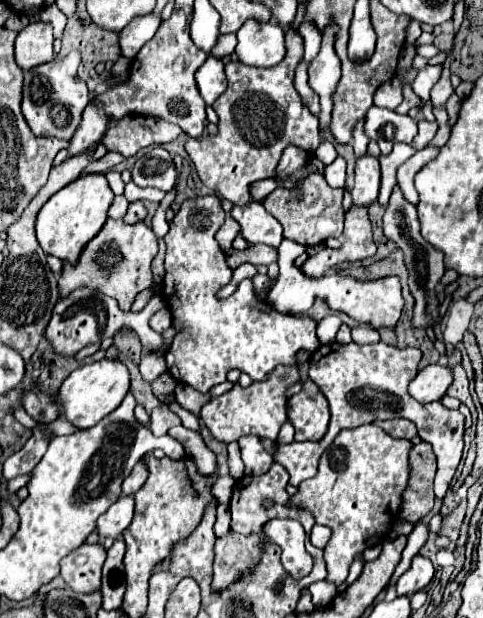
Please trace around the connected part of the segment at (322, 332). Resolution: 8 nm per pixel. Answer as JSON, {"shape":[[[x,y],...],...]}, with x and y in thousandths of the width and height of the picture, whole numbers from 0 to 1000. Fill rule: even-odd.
{"shape":[[[675,513],[665,518],[654,532],[656,545],[667,558],[694,552],[696,536],[704,532],[708,519],[700,513]]]}

